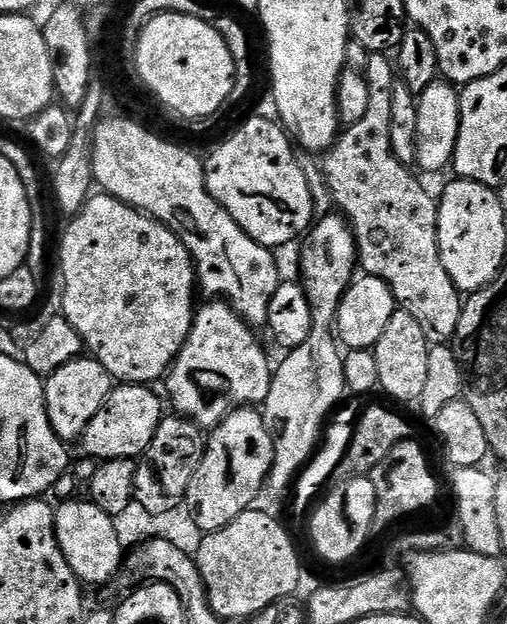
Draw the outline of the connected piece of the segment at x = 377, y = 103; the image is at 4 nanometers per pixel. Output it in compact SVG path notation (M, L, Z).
M374 53L369 56L366 67L364 66L364 74L366 84L368 85L368 113L364 113L364 117L360 121L356 121L356 125L346 127L334 141L334 146L325 152L326 159L326 187L330 190L330 195L334 198L334 203L339 212L348 220L350 227L354 231L354 240L358 243L358 262L361 270L372 277L380 277L388 285L388 289L392 289L395 304L401 310L412 313L420 329L424 329L424 337L432 345L446 345L453 340L458 333L460 325L460 317L462 316L462 305L464 302L463 292L452 281L452 277L448 277L448 269L444 269L444 261L440 261L440 245L438 244L438 199L430 196L426 192L426 187L417 179L419 176L407 164L398 160L396 153L392 149L392 93L394 92L394 84L396 82L396 63L389 54Z

